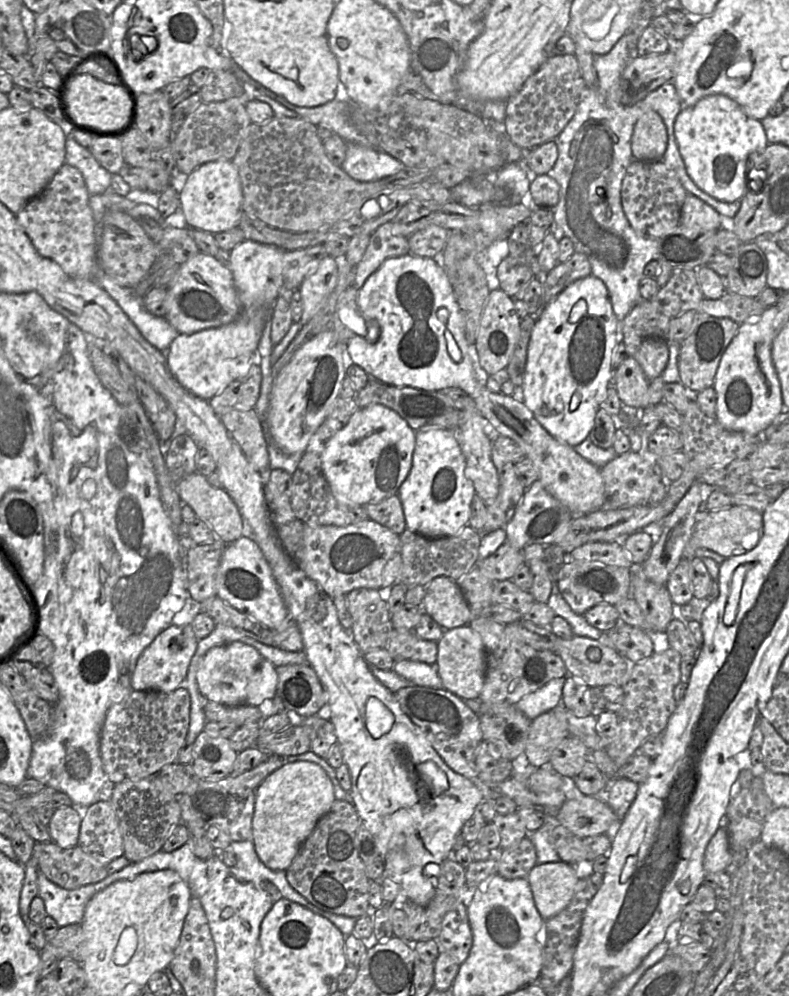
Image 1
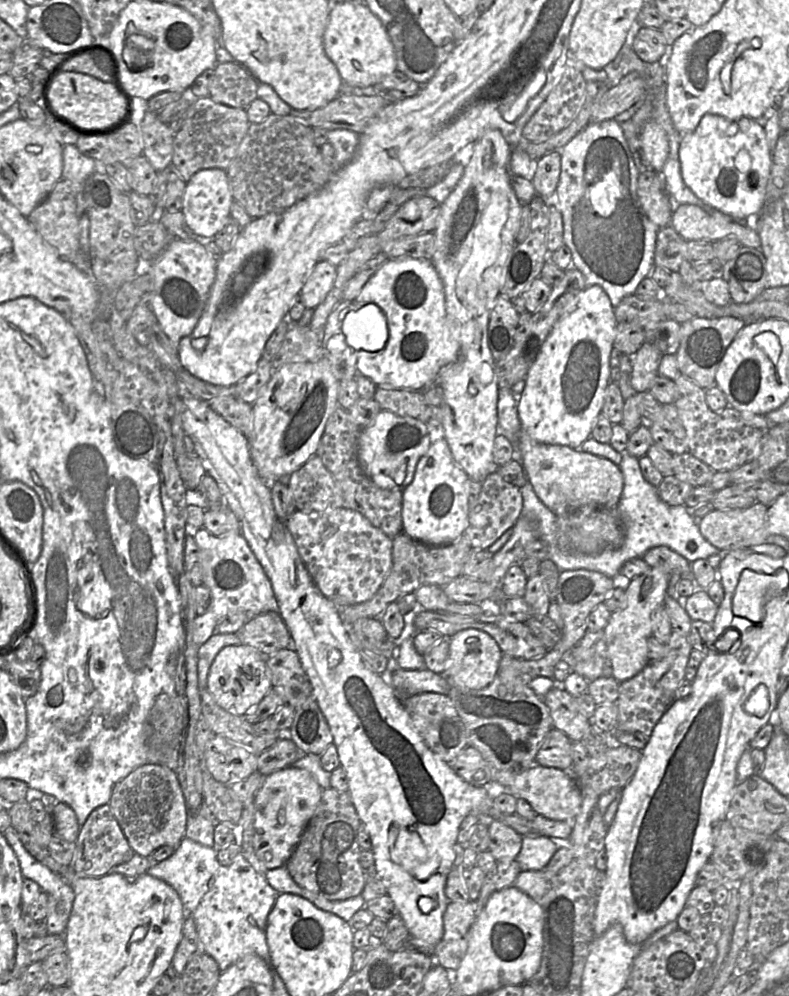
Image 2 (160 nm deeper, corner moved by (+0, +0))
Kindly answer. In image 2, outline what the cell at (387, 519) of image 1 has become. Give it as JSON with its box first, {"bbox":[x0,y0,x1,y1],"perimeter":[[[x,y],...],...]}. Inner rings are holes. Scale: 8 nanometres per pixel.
{"bbox":[316,406,403,538],"perimeter":[[[338,406],[327,420],[316,455],[320,457],[339,485],[344,507],[359,512],[388,537],[395,538],[403,532],[402,490],[382,489],[366,475],[358,457],[361,431],[362,429],[353,422],[347,409]]]}

